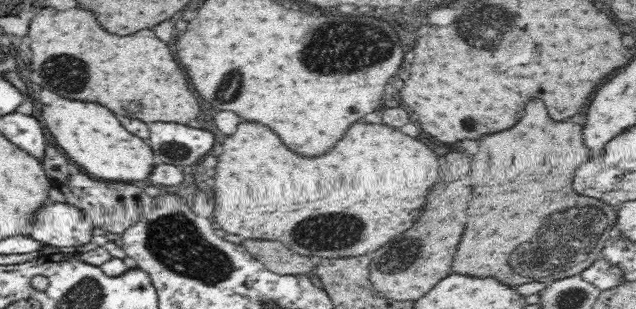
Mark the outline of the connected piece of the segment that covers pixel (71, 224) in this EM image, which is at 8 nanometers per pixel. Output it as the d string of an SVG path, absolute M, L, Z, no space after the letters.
M50 202L37 213L29 236L48 246L72 246L82 251L91 247L94 228L96 225L86 218L82 209L66 202Z

